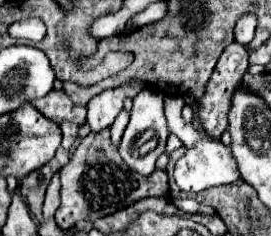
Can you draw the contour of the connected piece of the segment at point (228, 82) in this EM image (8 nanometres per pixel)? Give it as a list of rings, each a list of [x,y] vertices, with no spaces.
[[[233,41],[225,53],[221,53],[219,63],[207,81],[205,95],[199,101],[199,117],[205,131],[211,137],[221,137],[227,129],[227,113],[237,85],[243,81],[243,75],[249,69],[247,47]]]

